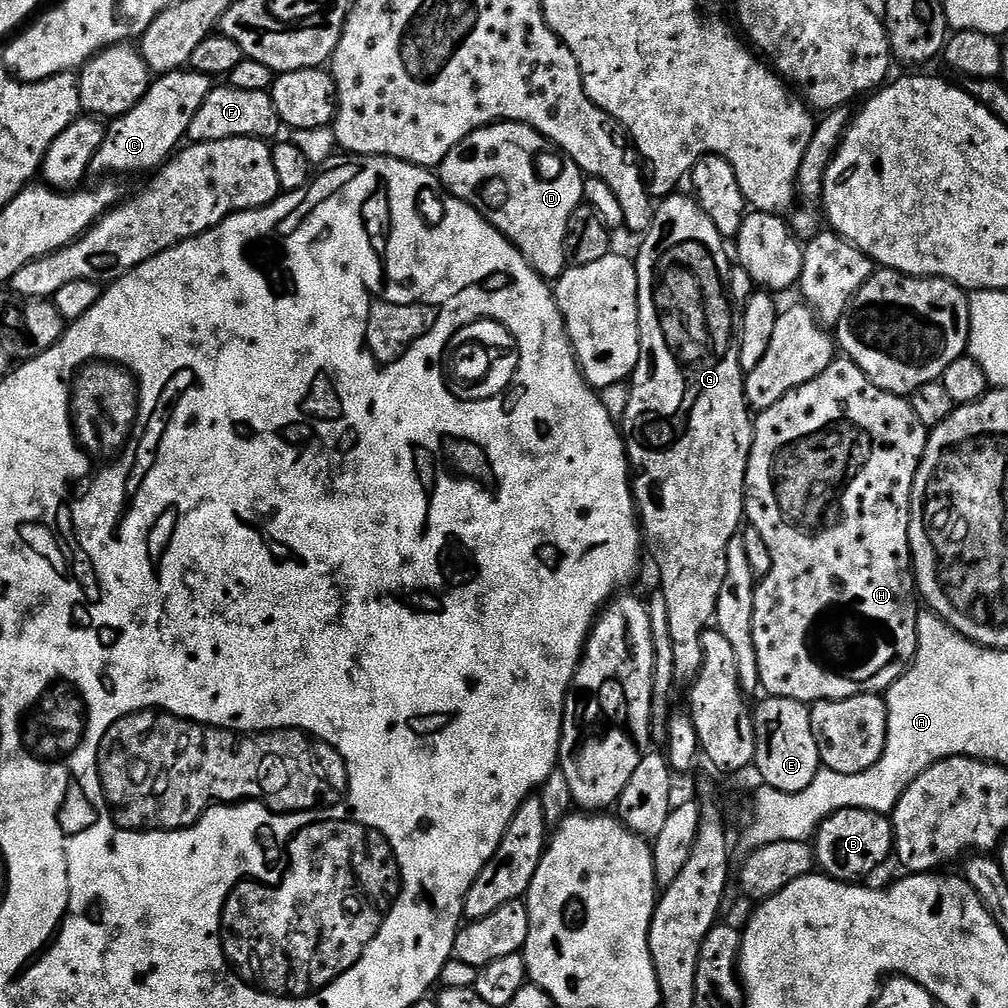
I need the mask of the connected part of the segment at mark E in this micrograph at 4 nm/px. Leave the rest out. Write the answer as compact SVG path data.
M768 696L760 705L755 705L754 719L756 722L756 762L755 771L760 771L760 776L765 785L774 790L783 792L801 792L814 782L814 778L822 767L818 754L818 742L814 742L814 730L812 729L812 713L809 705L791 700L790 698L778 698Z

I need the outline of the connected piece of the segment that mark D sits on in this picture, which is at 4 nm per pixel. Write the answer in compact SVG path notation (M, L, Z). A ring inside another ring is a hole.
M501 122L472 132L438 166L440 183L458 199L478 210L519 252L539 276L549 282L559 280L568 264L566 234L570 214L585 203L585 175L566 153L528 124Z

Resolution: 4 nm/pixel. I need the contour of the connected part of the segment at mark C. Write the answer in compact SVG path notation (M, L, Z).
M181 70L157 75L151 86L146 90L142 102L138 102L138 106L134 106L134 110L115 117L107 125L102 146L98 146L98 150L92 159L91 171L93 173L148 171L148 173L151 173L167 164L170 157L181 147L182 141L187 137L190 122L194 122L194 114L198 114L198 106L202 106L202 102L206 102L206 98L212 93L213 87L213 77L204 76L201 72Z

